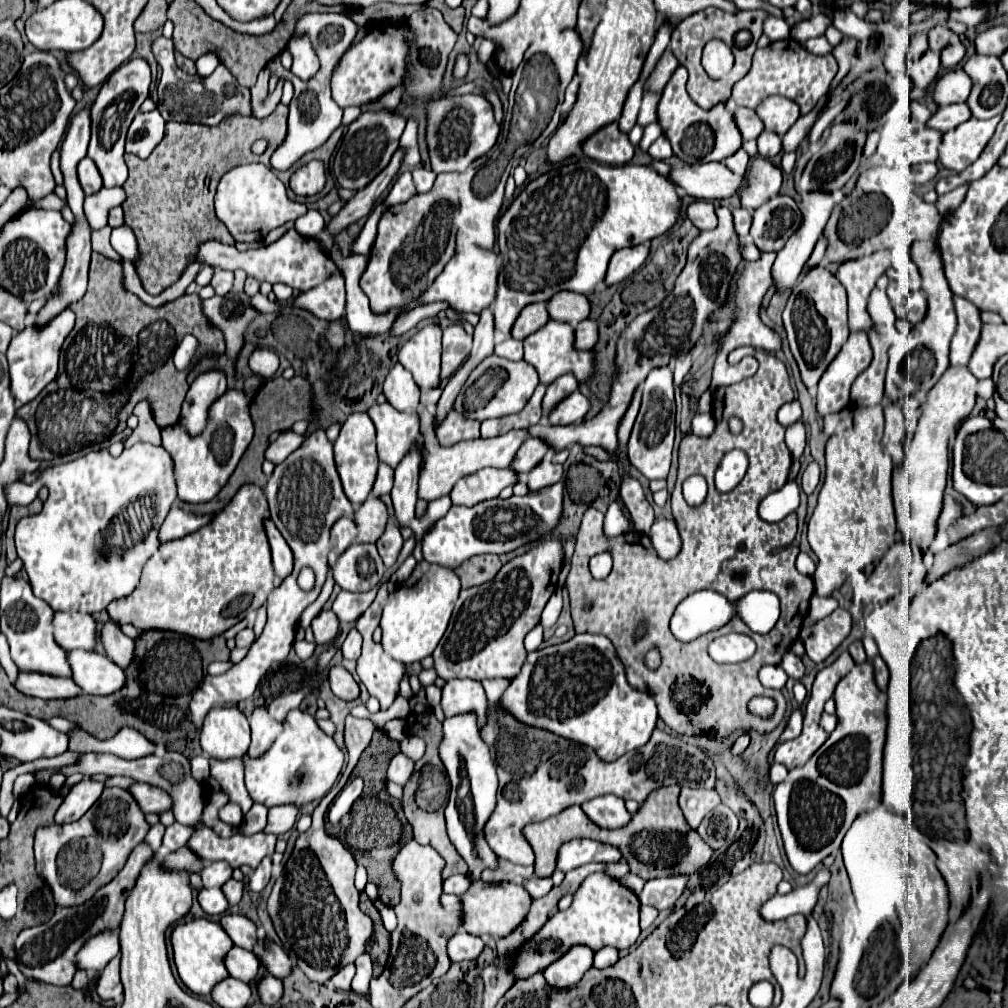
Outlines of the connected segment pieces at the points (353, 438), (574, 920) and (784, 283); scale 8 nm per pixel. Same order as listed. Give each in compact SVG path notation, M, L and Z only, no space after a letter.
M353 412L347 416L337 440L333 442L333 454L335 454L335 466L337 466L345 496L351 500L351 504L359 506L373 488L377 464L379 464L377 450L375 450L375 428L367 412Z
M605 872L589 874L579 890L573 894L573 902L567 910L559 910L549 916L545 926L539 930L539 954L537 954L537 934L527 940L521 948L517 948L511 958L507 958L509 970L513 974L513 982L527 980L529 976L543 972L549 964L559 960L573 946L587 946L597 952L603 946L613 946L617 950L625 950L633 946L639 938L639 898L635 892L625 888L619 880L607 876Z
M819 190L819 192L807 192L807 194L801 196L799 210L803 214L803 222L791 234L787 244L777 252L777 260L773 264L773 280L775 280L777 290L787 290L787 288L791 288L795 284L795 280L799 278L807 258L811 256L811 252L813 252L813 248L815 248L815 244L817 244L817 240L819 240L819 236L821 236L821 232L823 232L823 228L825 228L825 224L829 220L829 212L833 210L833 206L835 206L835 198L829 192Z

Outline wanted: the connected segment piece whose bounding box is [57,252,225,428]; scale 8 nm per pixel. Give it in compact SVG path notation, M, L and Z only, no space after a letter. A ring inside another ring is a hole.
M93 252L89 270L89 288L83 300L71 304L77 322L61 348L57 384L77 384L81 392L105 392L105 396L109 396L109 392L117 392L117 396L123 396L124 410L133 410L137 402L147 400L153 418L159 420L157 416L161 416L161 428L167 428L177 424L181 404L189 390L187 372L181 372L181 382L179 376L173 376L173 382L165 382L171 380L167 378L167 374L171 376L171 372L177 372L173 368L173 350L177 348L181 338L189 332L199 340L203 354L205 352L219 354L225 352L225 336L203 314L201 308L203 300L199 298L199 294L181 296L165 306L151 308L145 306L135 294L127 292L121 284L121 278L123 274L119 262L113 262ZM153 370L157 372L157 376L151 374Z

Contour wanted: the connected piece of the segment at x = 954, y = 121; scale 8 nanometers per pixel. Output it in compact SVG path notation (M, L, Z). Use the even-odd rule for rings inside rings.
M949 104L949 106L941 106L929 120L927 126L935 128L939 132L949 132L955 126L959 126L961 122L969 120L971 112L967 104Z

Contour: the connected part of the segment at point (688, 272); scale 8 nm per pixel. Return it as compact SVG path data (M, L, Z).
M717 204L715 214L719 218L719 224L713 230L699 232L699 236L689 244L685 268L677 276L673 290L665 296L665 300L659 306L641 312L633 320L633 324L627 324L627 328L619 334L617 356L615 356L617 376L613 380L609 400L601 408L601 412L589 420L569 426L535 424L527 430L529 436L541 438L555 452L571 444L603 446L609 448L609 452L617 450L617 424L625 414L637 384L645 380L647 372L653 370L653 366L665 366L673 356L689 352L695 346L695 342L701 338L701 332L707 324L707 316L715 308L719 308L721 302L725 302L725 298L729 296L729 282L743 258L739 254L739 240L733 230L731 210L727 206Z

